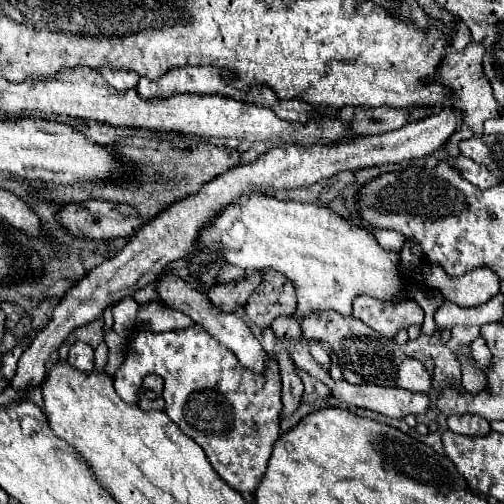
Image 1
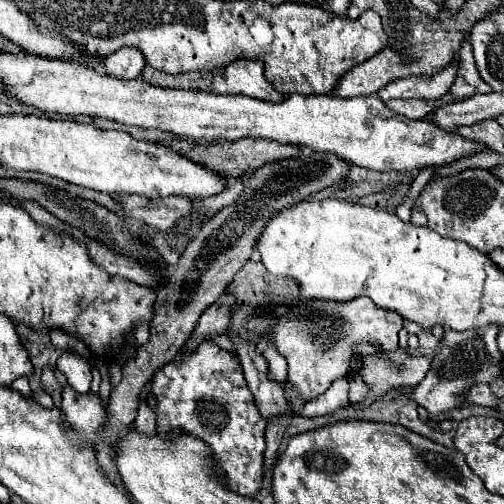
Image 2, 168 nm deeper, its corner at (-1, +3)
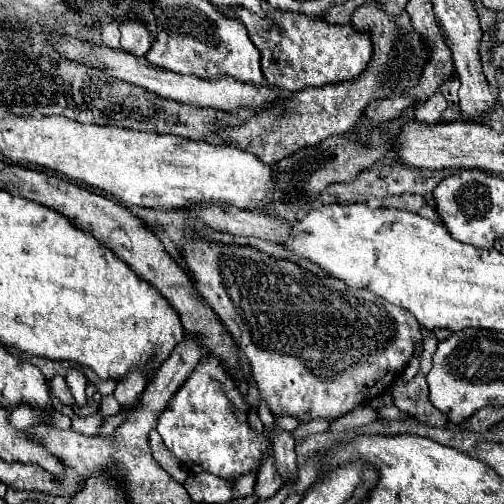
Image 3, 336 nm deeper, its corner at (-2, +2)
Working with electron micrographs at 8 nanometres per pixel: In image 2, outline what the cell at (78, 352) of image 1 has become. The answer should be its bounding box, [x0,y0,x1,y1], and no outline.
[57,352,91,392]

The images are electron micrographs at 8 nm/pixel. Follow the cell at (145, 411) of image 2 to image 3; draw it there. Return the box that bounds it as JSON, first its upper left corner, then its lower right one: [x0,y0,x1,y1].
[150,429,188,483]

